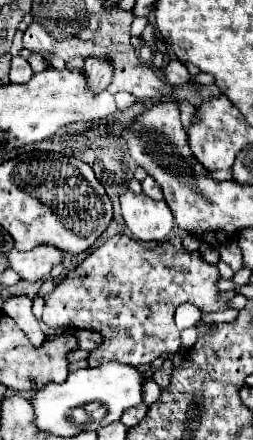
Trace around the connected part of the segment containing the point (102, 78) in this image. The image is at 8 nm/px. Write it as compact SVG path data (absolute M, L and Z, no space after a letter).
M88 58L86 66L84 66L84 74L86 74L86 82L90 86L90 94L98 94L98 90L106 90L106 86L110 84L112 78L112 64L106 60L96 60L96 58Z

